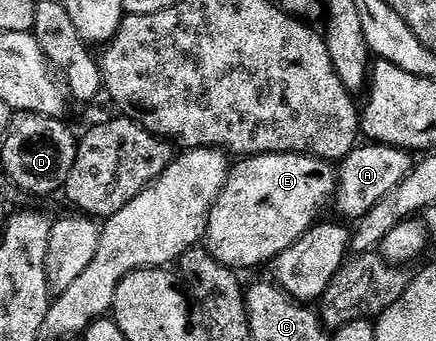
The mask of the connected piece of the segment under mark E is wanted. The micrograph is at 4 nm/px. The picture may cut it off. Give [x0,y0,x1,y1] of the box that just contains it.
[205,152,339,270]

